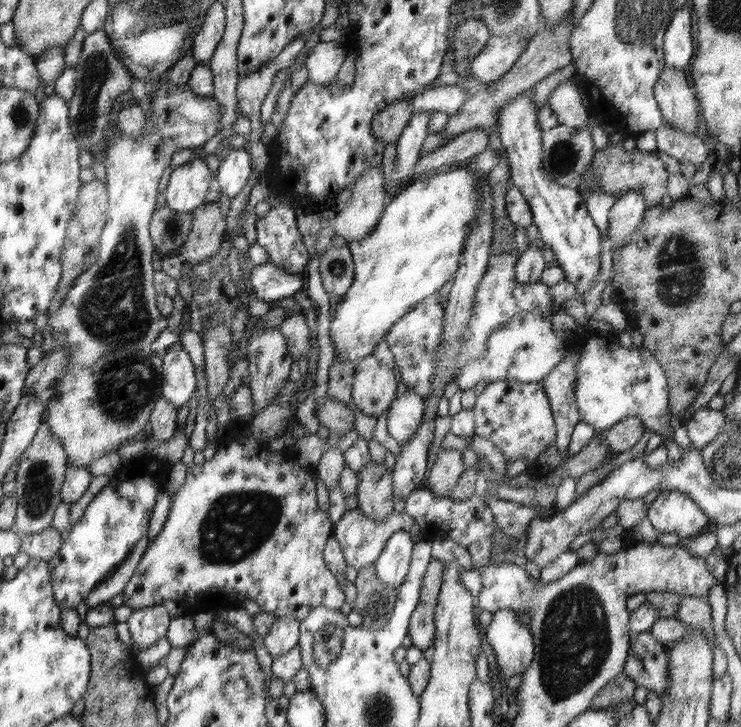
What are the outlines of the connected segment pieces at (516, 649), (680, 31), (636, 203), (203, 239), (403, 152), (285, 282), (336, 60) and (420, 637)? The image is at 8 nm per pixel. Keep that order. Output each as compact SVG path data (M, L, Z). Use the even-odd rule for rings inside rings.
M499 610L486 627L486 640L496 654L500 670L508 678L526 671L535 658L535 638L518 622L520 610Z
M682 6L668 23L663 40L663 54L665 66L684 69L690 64L690 58L694 56L694 42L690 32L692 22L692 8Z
M626 192L620 196L609 210L608 215L608 240L612 243L612 251L620 249L626 238L636 232L640 226L647 206L642 194Z
M206 203L191 213L192 226L178 254L183 263L193 267L218 254L226 230L226 216L222 216L216 203Z
M432 112L415 113L410 124L404 128L399 140L395 142L398 153L398 160L394 163L396 178L406 178L416 168L414 164L418 164L423 141L429 134L428 124L431 115Z
M265 263L254 265L248 282L258 299L272 306L273 302L305 291L306 273L290 275L274 264Z
M320 40L309 51L306 62L302 65L306 66L308 82L328 86L338 76L338 71L340 71L346 56L345 46L342 44Z
M438 559L430 560L428 570L422 580L419 603L412 613L411 624L408 627L408 636L412 644L423 652L430 646L435 646L435 610L442 592L444 562Z

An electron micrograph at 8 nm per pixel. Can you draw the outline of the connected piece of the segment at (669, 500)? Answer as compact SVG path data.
M664 490L649 505L647 519L657 532L670 532L680 538L702 534L710 522L695 499L680 490Z

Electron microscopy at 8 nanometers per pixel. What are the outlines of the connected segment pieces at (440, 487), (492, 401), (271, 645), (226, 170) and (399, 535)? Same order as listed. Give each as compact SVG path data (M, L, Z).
M442 449L438 452L430 472L427 473L425 487L436 496L448 497L464 470L466 470L466 464L462 459L461 450Z
M504 380L489 383L478 396L472 411L475 434L493 442L508 463L524 458L527 472L535 470L536 461L557 437L555 418L541 382Z
M291 616L277 618L272 623L270 631L264 637L264 644L272 658L286 654L296 648L302 633L301 623L298 619Z
M232 149L223 156L216 180L223 194L234 198L248 182L252 174L252 158L246 149Z
M404 530L392 534L386 548L380 553L379 560L375 562L376 577L382 579L388 587L400 590L400 585L408 574L414 544L411 535Z

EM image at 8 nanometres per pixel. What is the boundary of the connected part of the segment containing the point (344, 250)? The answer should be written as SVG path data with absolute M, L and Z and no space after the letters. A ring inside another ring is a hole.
M330 245L326 252L319 258L320 275L324 289L330 296L341 297L347 295L351 285L355 281L355 271L350 250L346 247Z

